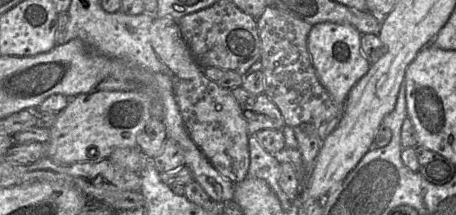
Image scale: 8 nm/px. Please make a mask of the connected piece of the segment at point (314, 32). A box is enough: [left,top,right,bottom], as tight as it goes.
[307,22,371,141]

